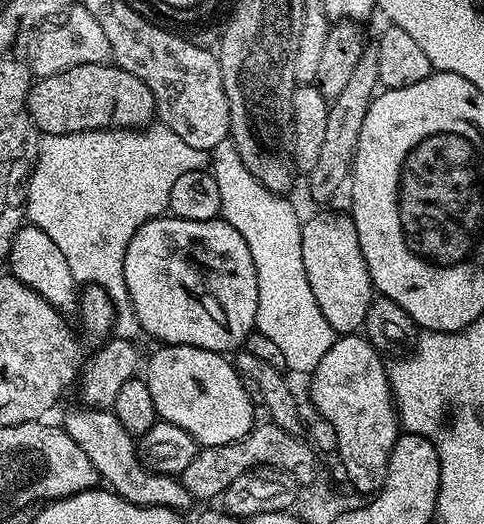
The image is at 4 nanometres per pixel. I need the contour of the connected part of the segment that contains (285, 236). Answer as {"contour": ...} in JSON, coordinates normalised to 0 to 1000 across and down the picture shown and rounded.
{"contour":[[[469,265],[446,273],[438,288],[438,328],[446,342],[446,357],[455,357],[459,382],[457,420],[471,424],[512,464],[512,479],[521,479],[521,502],[529,502],[529,532],[533,534],[533,584],[525,618],[531,634],[554,639],[570,662],[587,676],[591,704],[601,714],[638,716],[669,685],[669,677],[686,662],[694,647],[692,632],[678,620],[655,584],[653,569],[636,544],[636,529],[628,521],[628,500],[622,494],[622,437],[626,424],[616,418],[607,391],[585,370],[554,365],[512,319],[504,319],[504,303],[496,303],[496,288],[488,288],[481,269]]]}

